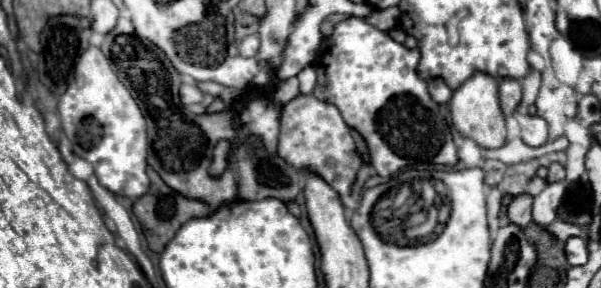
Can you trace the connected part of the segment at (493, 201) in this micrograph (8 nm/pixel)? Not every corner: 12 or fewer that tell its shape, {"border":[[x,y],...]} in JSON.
{"border":[[497,187],[487,193],[487,219],[491,235],[499,231],[503,193]]}

